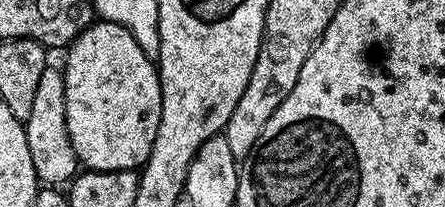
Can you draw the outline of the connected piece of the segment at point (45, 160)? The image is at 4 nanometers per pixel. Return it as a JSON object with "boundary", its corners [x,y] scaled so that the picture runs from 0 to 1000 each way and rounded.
{"boundary":[[[103,319],[88,372],[88,415],[79,430],[70,551],[61,551],[52,589],[61,647],[61,725],[70,744],[70,802],[79,802],[83,865],[101,899],[153,894],[178,831],[178,778],[151,647],[148,541],[151,435],[144,343],[135,324]]]}

